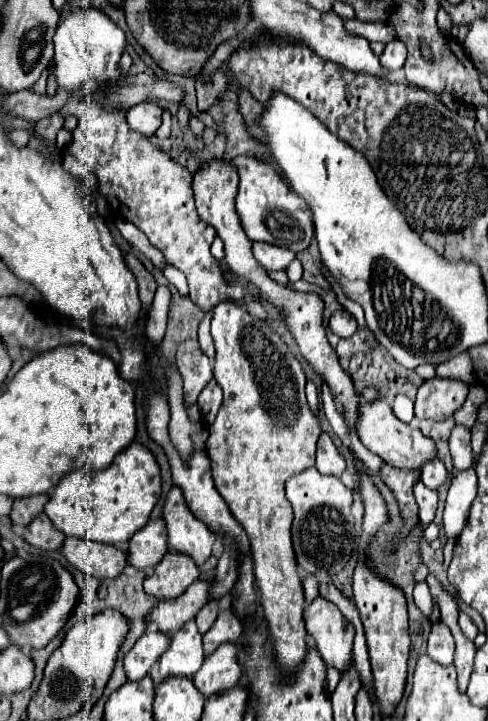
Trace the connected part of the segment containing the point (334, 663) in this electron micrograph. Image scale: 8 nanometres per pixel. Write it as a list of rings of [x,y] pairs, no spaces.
[[[317,597],[305,607],[303,621],[327,667],[335,667],[339,673],[345,673],[353,665],[355,627],[351,627],[339,607]]]

